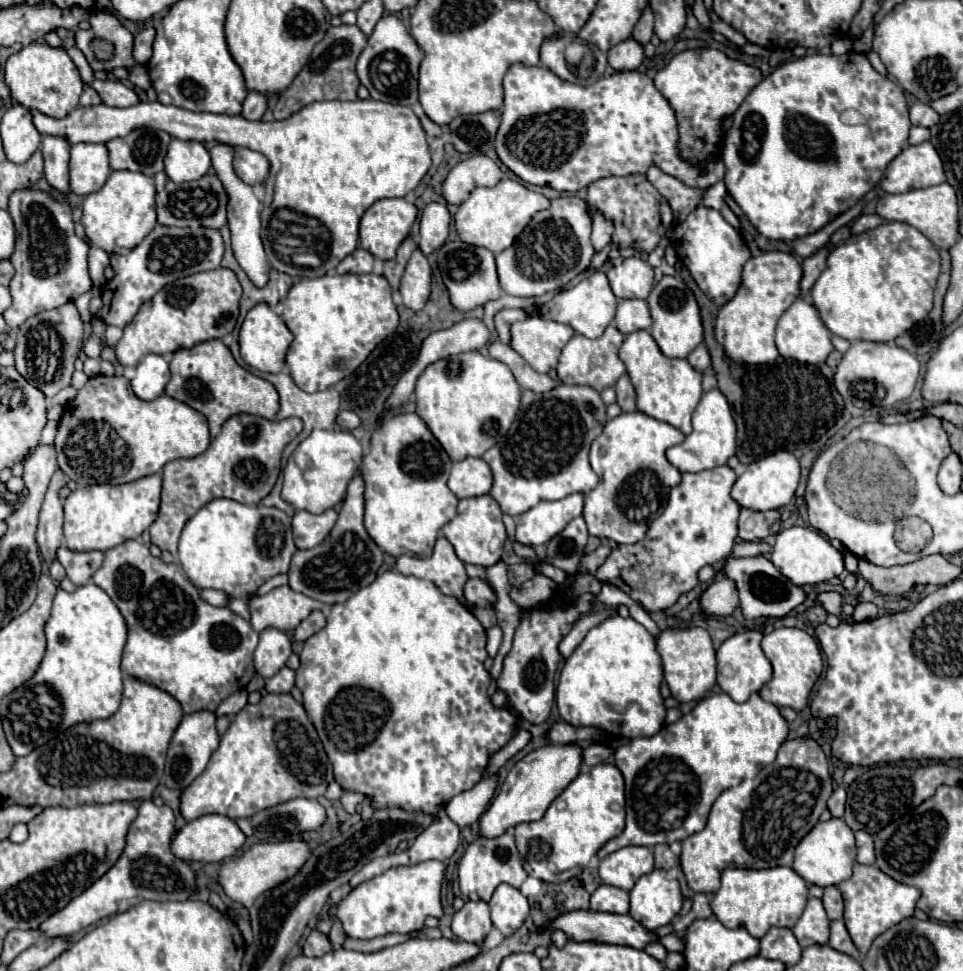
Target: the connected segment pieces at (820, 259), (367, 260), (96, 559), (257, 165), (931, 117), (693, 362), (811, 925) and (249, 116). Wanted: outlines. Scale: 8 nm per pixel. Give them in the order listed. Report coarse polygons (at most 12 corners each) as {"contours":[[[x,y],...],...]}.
{"contours":[[[828,248],[802,262],[800,296],[806,296],[826,268]],[[356,248],[336,268],[338,274],[372,272],[370,252]],[[58,550],[58,562],[76,586],[86,586],[104,552]],[[236,148],[234,170],[242,182],[266,180],[270,162],[256,150]],[[928,104],[910,106],[912,126],[930,128],[938,114]],[[704,344],[688,356],[694,370],[704,372],[710,366],[710,354]],[[822,900],[808,904],[792,928],[798,944],[826,944],[830,922]],[[250,92],[242,104],[240,116],[260,120],[268,98]]]}

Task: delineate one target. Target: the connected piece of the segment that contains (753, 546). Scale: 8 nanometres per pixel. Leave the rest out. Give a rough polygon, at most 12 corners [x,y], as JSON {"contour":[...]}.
{"contour":[[736,542],[734,556],[758,556],[770,552],[768,542]]}

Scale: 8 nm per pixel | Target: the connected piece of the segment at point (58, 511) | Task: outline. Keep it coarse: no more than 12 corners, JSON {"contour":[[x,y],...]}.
{"contour":[[58,470],[48,486],[36,540],[50,564],[64,542]]}

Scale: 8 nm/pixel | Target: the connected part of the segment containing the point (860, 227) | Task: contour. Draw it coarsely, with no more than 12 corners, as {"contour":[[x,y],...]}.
{"contour":[[876,214],[856,218],[852,224],[852,234],[882,224]]}

